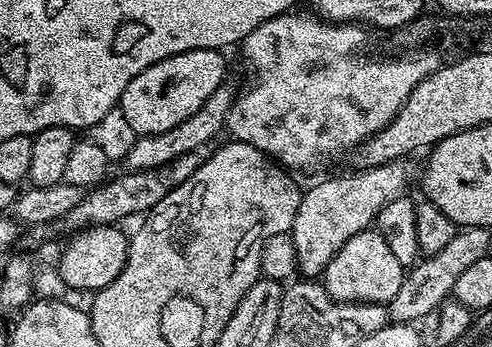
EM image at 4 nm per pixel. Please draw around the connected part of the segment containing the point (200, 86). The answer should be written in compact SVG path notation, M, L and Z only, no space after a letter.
M189 50L168 56L160 60L160 64L152 64L152 68L144 68L144 72L124 88L120 113L138 136L168 132L176 128L176 124L184 124L184 120L200 112L208 96L227 81L226 62L222 57L221 50Z

